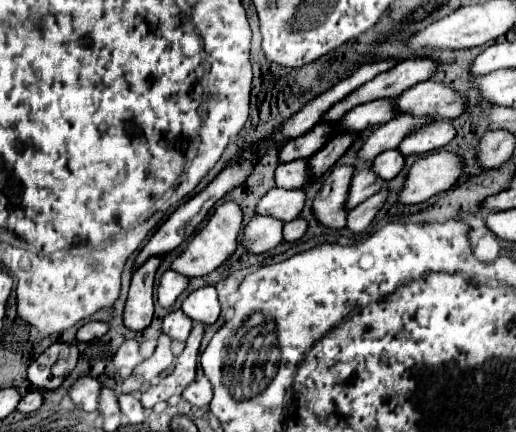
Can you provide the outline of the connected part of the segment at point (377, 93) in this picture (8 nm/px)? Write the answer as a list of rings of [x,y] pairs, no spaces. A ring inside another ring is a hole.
[[[410,58],[394,68],[378,74],[352,94],[348,94],[344,100],[340,100],[336,106],[332,106],[326,114],[326,122],[338,122],[344,112],[350,112],[354,106],[380,100],[380,98],[396,98],[400,92],[408,90],[410,86],[418,82],[426,82],[432,78],[432,72],[436,72],[436,64],[432,64],[432,58]]]

